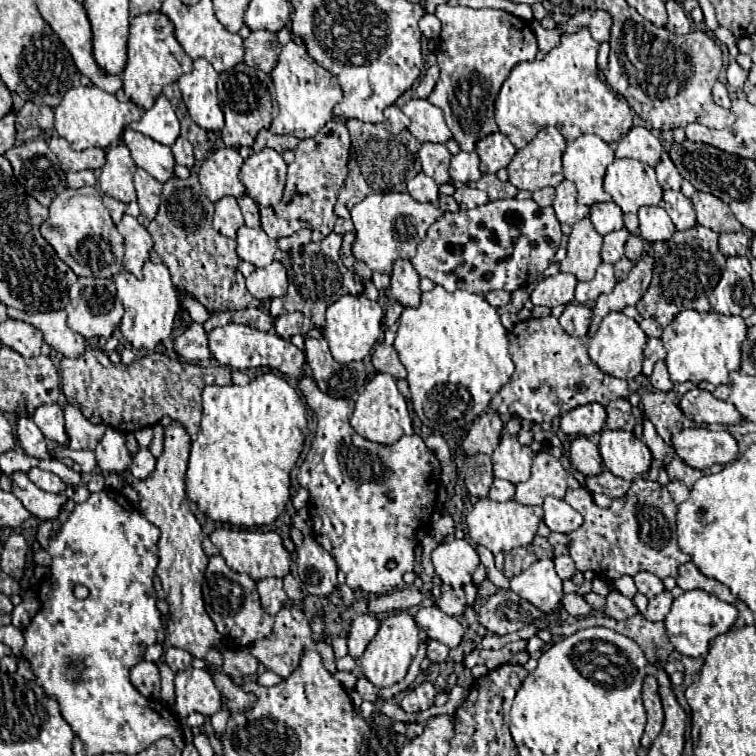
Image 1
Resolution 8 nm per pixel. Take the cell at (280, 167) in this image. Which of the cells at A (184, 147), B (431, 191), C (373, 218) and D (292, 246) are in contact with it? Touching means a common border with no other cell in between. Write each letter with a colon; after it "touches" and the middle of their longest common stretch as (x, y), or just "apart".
A: apart
B: apart
C: apart
D: apart

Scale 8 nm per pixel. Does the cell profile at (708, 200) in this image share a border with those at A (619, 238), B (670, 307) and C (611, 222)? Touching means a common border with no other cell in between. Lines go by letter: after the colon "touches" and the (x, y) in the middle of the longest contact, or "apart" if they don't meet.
A: apart
B: touches (707, 227)
C: apart

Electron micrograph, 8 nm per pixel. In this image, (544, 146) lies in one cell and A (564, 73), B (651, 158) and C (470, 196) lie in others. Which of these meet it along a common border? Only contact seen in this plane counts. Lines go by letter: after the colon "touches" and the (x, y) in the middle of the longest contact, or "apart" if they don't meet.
A: touches (542, 128)
B: apart
C: apart

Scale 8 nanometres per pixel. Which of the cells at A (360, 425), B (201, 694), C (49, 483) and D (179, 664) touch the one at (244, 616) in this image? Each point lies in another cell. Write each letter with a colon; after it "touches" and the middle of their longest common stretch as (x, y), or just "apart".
A: apart
B: apart
C: apart
D: apart

